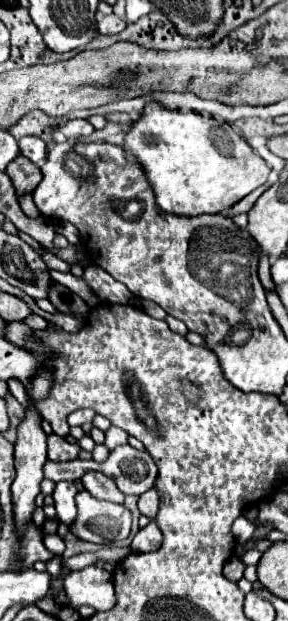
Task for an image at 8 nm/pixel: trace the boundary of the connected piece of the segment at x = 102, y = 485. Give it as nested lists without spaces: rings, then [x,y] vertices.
[[[100,472],[84,474],[82,484],[84,484],[84,490],[88,490],[98,500],[110,500],[118,504],[124,502],[124,494],[116,488],[116,484],[108,476],[102,476]]]

